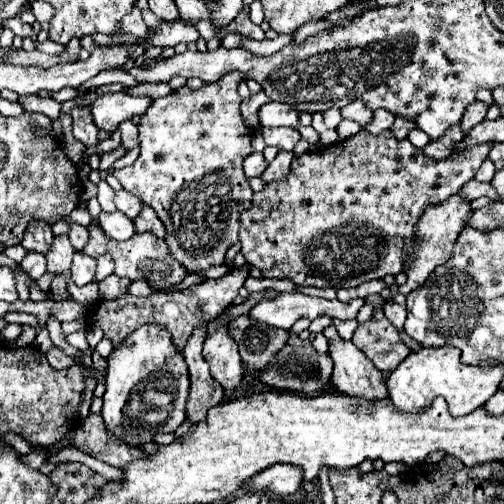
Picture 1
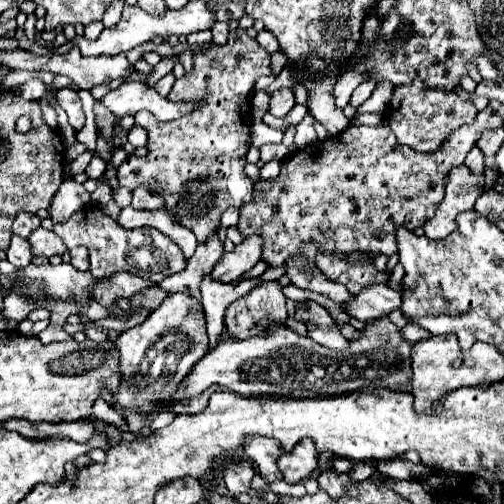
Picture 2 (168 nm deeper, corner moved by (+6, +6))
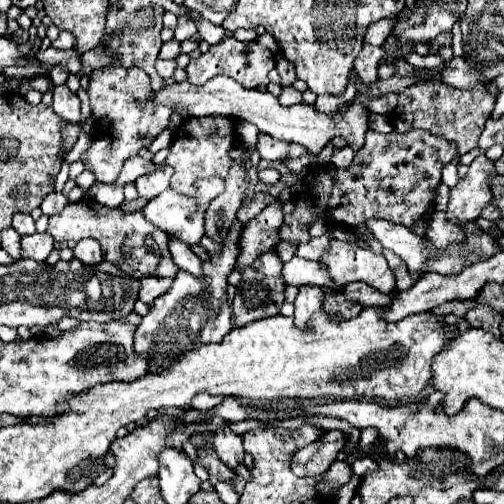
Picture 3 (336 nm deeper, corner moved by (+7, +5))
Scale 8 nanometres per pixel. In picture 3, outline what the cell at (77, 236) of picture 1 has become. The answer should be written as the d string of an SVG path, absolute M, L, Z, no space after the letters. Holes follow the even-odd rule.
M53 191L53 193L49 193L45 199L43 199L43 203L41 203L41 211L45 213L45 215L57 215L57 213L61 213L61 209L67 205L69 201L67 201L67 195L65 193L59 193L59 191Z

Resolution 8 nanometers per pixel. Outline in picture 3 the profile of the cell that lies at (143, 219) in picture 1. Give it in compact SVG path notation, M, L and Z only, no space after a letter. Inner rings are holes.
M163 163L157 165L153 173L143 175L143 177L139 177L139 179L135 181L139 195L141 195L141 197L147 197L147 199L157 197L161 191L169 189L169 179L171 179L171 175L173 175L173 169L171 169L171 167L167 167L167 165L163 165Z

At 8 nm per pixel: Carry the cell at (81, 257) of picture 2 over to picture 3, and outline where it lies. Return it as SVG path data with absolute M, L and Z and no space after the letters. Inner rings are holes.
M81 239L73 251L75 257L87 265L97 265L103 261L103 249L97 239Z

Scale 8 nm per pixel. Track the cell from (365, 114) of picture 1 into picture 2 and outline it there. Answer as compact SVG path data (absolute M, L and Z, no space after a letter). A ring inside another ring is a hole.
M362 82L356 90L354 90L354 94L352 94L352 98L350 98L350 106L360 106L370 94L372 94L372 90L374 90L374 82Z

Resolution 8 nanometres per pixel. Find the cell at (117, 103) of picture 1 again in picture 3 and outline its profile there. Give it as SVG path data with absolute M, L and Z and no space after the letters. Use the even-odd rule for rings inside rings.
M213 77L209 79L209 83L205 85L191 85L191 83L175 83L175 85L167 85L163 91L153 95L155 103L167 105L167 107L175 107L177 103L181 103L183 109L187 109L193 117L205 117L205 115L225 115L225 117L233 117L233 119L243 119L253 123L261 133L267 133L275 139L283 139L283 141L291 141L291 143L299 143L303 145L309 153L317 155L323 151L323 147L333 139L333 137L343 137L347 141L349 147L353 147L353 151L359 151L365 143L365 133L371 127L371 119L369 119L369 109L355 101L351 105L347 105L343 111L341 107L335 109L333 113L319 113L315 109L315 105L309 103L297 103L293 107L283 107L275 95L267 93L267 91L257 91L257 89L245 89L241 87L235 79L229 77Z

